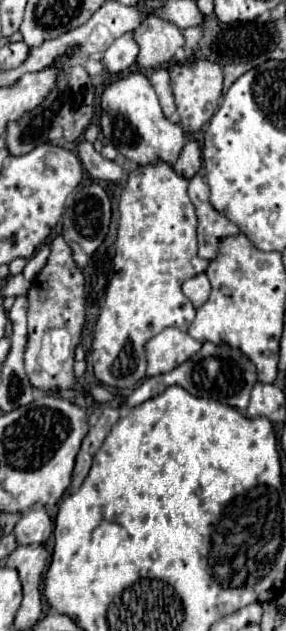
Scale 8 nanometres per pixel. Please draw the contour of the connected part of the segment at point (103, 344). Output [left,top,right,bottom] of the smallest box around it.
[89,161,211,389]

